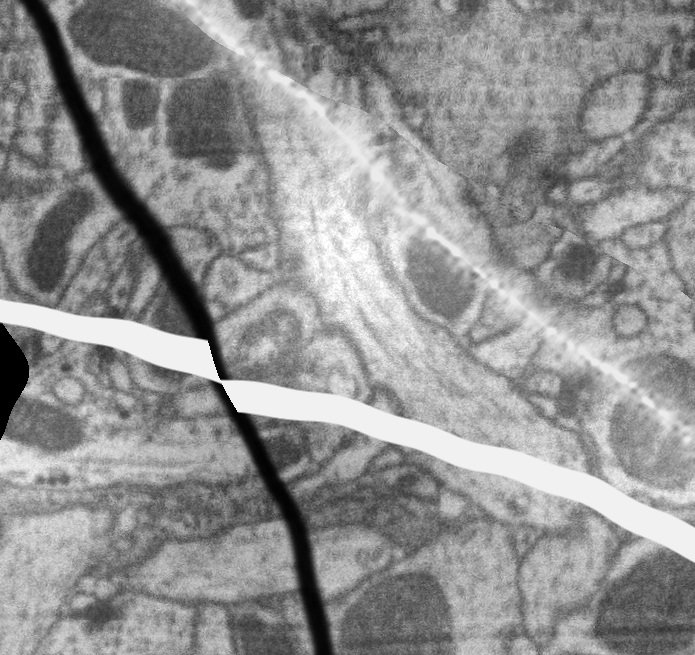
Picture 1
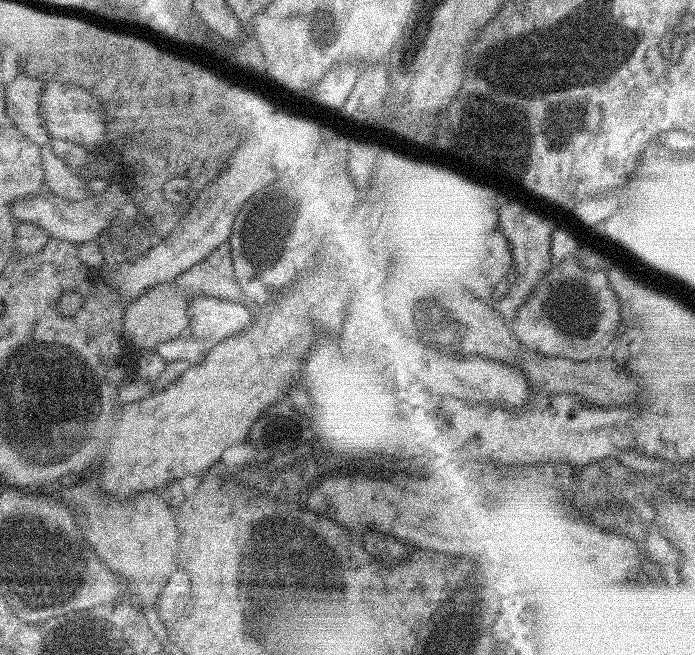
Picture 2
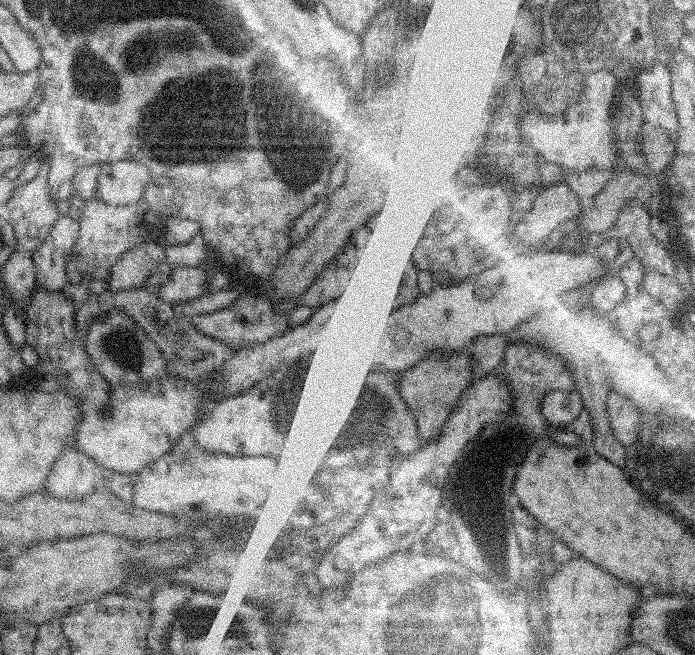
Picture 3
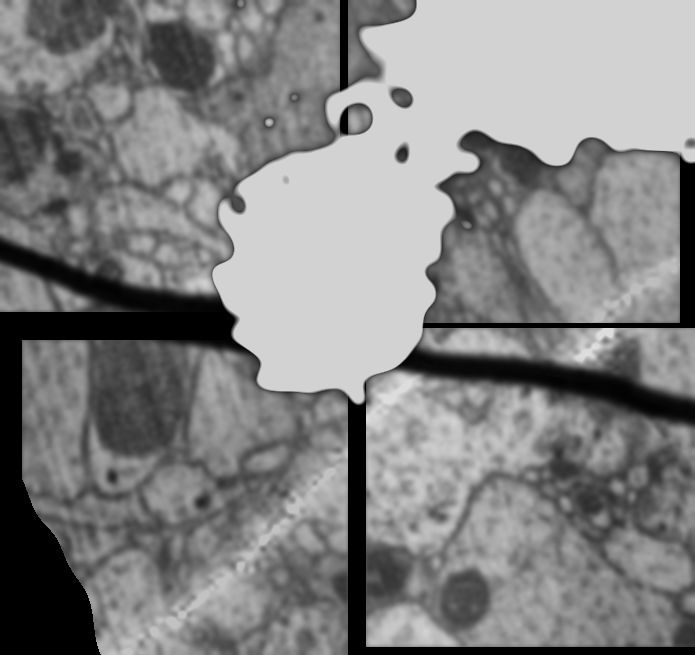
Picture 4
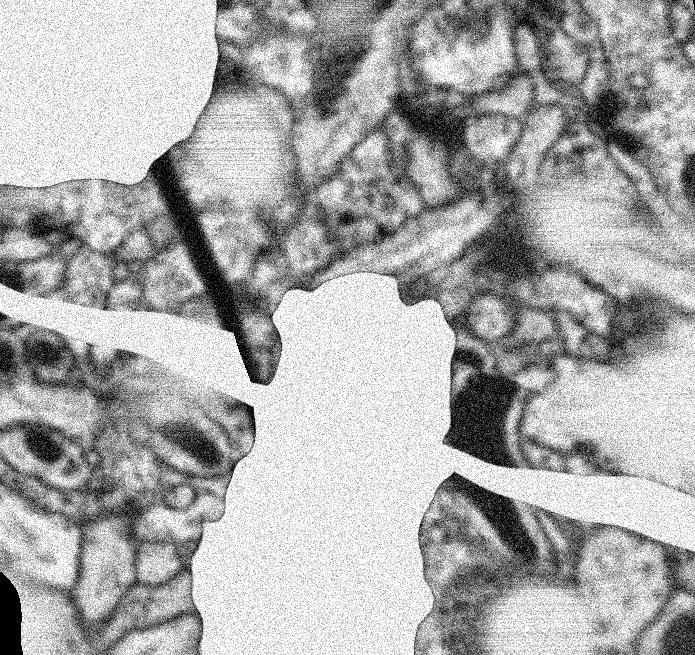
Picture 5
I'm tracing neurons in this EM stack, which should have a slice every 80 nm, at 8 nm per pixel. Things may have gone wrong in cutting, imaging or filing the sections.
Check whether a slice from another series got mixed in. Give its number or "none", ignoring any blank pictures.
4

